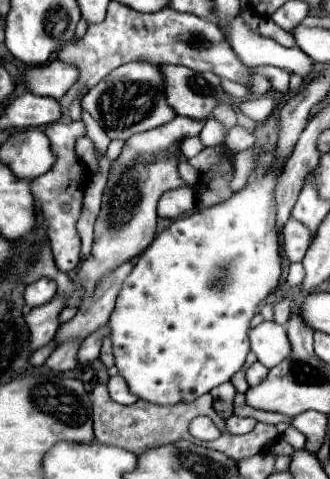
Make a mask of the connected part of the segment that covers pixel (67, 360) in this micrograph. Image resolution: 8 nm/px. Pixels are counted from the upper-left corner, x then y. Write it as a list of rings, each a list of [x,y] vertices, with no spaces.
[[[66,342],[62,344],[60,348],[56,348],[50,358],[46,360],[46,368],[48,370],[54,370],[54,372],[68,372],[68,370],[74,370],[76,368],[76,350],[78,350],[80,342],[74,344],[74,342]]]

